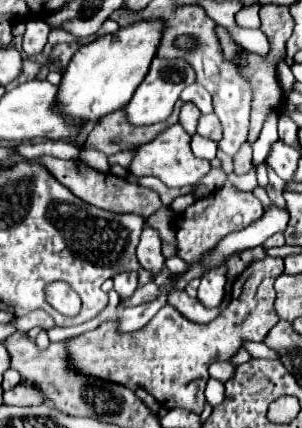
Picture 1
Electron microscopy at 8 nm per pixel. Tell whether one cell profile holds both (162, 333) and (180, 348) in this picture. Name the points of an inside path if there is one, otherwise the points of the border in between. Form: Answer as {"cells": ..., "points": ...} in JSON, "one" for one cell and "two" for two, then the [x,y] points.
{"cells":"one","points":[[167,344]]}

